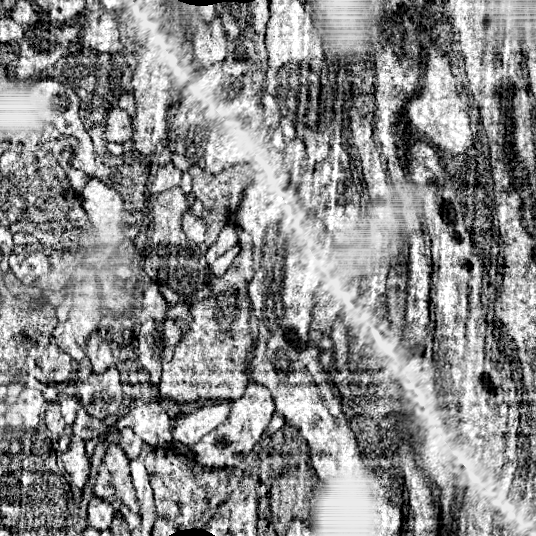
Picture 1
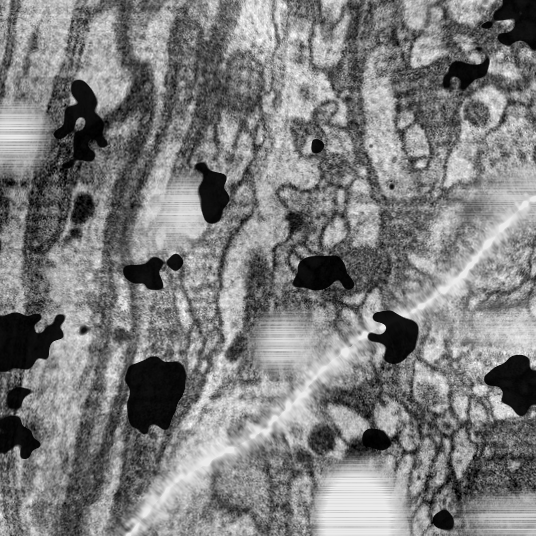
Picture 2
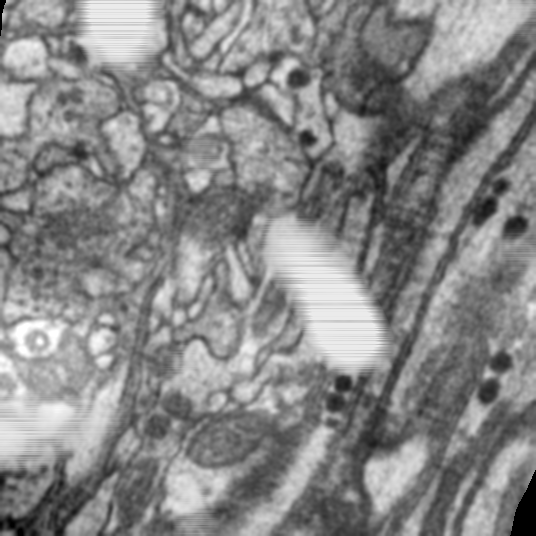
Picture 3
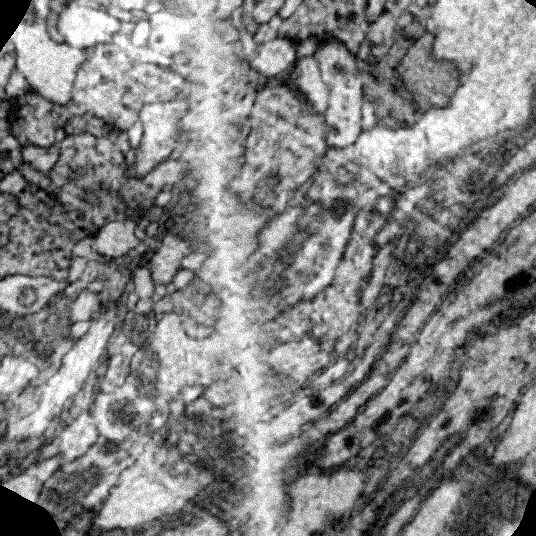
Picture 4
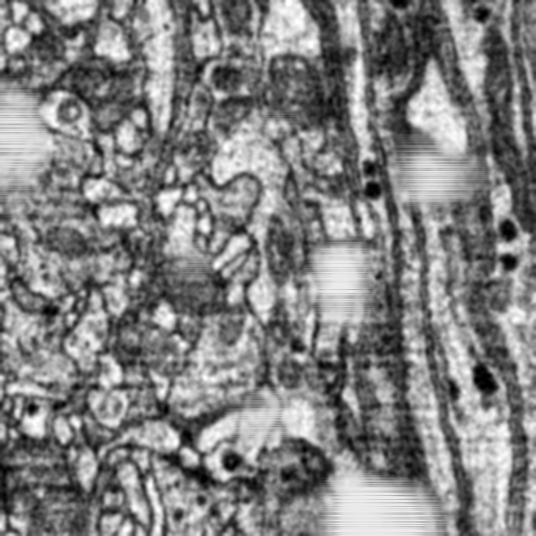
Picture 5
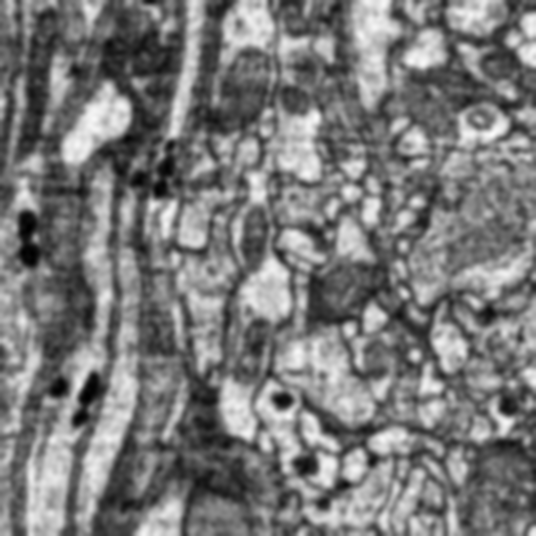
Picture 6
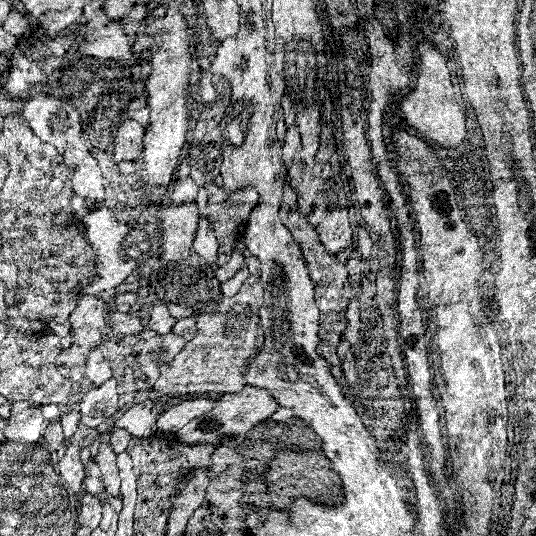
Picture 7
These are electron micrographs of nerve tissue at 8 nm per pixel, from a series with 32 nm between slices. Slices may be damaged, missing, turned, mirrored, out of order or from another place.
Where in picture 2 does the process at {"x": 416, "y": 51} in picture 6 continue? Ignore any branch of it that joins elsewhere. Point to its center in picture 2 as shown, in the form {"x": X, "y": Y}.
{"x": 428, "y": 50}

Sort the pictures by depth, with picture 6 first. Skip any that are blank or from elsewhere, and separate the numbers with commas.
6, 3, 5, 4, 1, 7, 2

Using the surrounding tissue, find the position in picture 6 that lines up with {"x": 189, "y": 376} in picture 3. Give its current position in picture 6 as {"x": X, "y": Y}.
{"x": 301, "y": 141}

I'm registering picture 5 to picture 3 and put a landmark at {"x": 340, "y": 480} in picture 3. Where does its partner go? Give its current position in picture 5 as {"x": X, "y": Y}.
{"x": 388, "y": 96}

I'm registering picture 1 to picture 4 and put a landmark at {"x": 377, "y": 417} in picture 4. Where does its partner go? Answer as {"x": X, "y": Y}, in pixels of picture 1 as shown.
{"x": 442, "y": 215}

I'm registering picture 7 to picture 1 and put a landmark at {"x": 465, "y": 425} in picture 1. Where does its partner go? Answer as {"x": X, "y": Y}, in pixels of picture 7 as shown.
{"x": 458, "y": 418}

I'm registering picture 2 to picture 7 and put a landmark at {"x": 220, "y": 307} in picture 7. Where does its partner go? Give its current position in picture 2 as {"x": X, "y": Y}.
{"x": 315, "y": 295}

